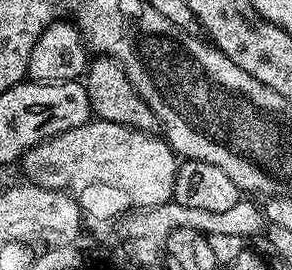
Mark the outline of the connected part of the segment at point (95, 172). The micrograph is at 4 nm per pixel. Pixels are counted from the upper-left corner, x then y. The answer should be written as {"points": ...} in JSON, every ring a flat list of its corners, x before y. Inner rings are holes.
{"points":[[97,118,91,119,84,126,76,126,64,134,35,144,26,149,21,157,20,165,26,171,27,181,41,187,55,188,69,192,76,204,87,212,91,220,108,219,113,221,121,212,133,213,135,210,154,208,167,204,174,199,174,183,179,157,170,149,161,135,154,132,141,132,128,126,120,126,116,122,108,122]]}

